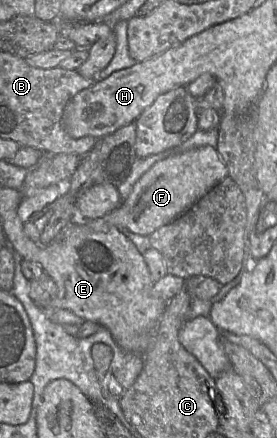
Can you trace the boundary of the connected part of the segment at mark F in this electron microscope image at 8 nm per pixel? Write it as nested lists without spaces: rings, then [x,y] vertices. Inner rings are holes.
[[[201,146],[191,149],[182,154],[168,157],[156,162],[134,184],[133,189],[126,201],[108,215],[102,218],[86,220],[81,225],[87,226],[94,232],[107,232],[110,228],[126,228],[129,231],[150,236],[158,228],[171,223],[187,212],[199,199],[206,195],[213,187],[228,176],[228,169],[217,150],[211,146]]]

